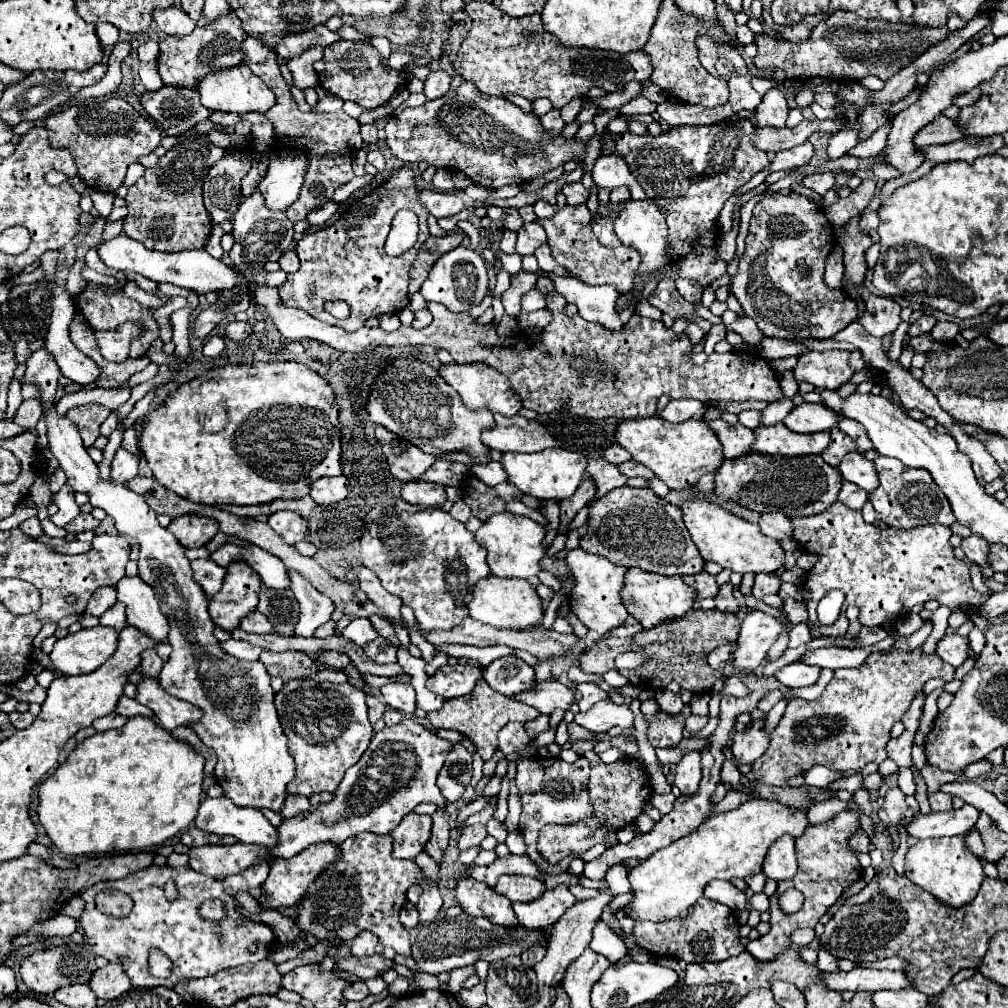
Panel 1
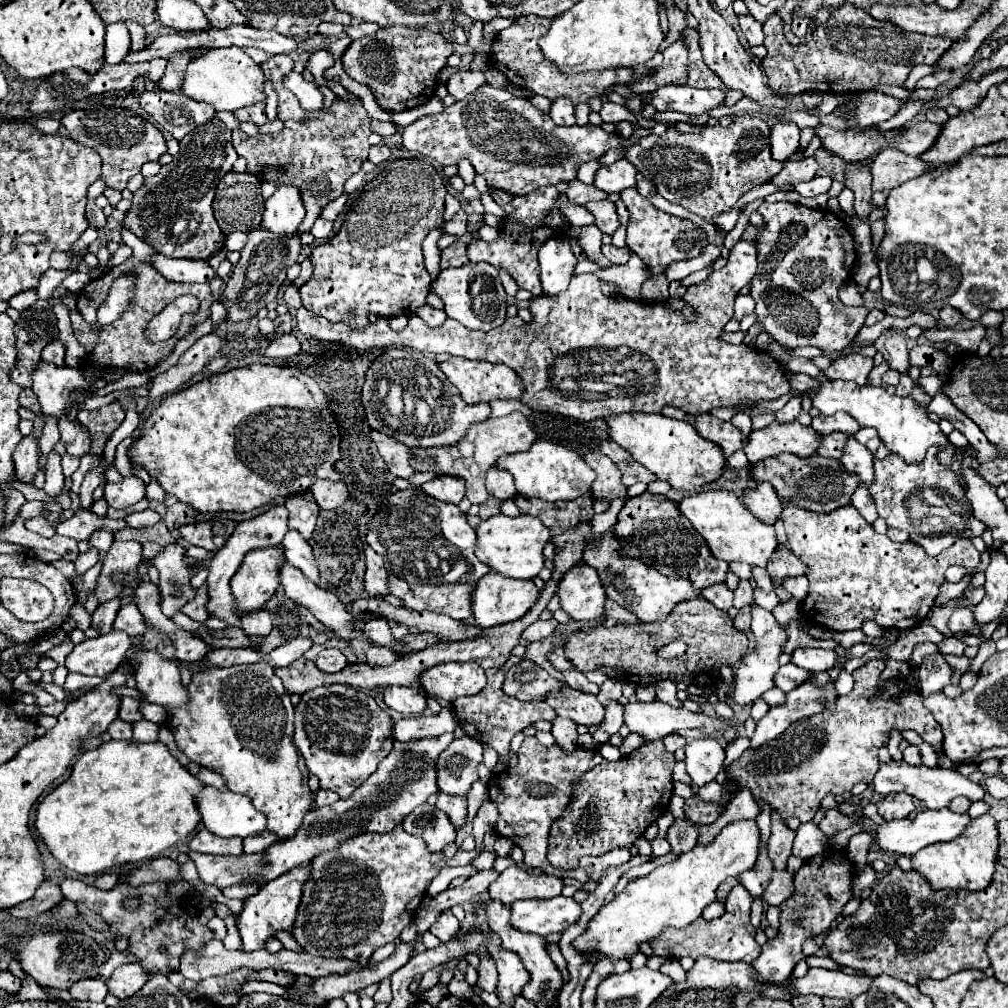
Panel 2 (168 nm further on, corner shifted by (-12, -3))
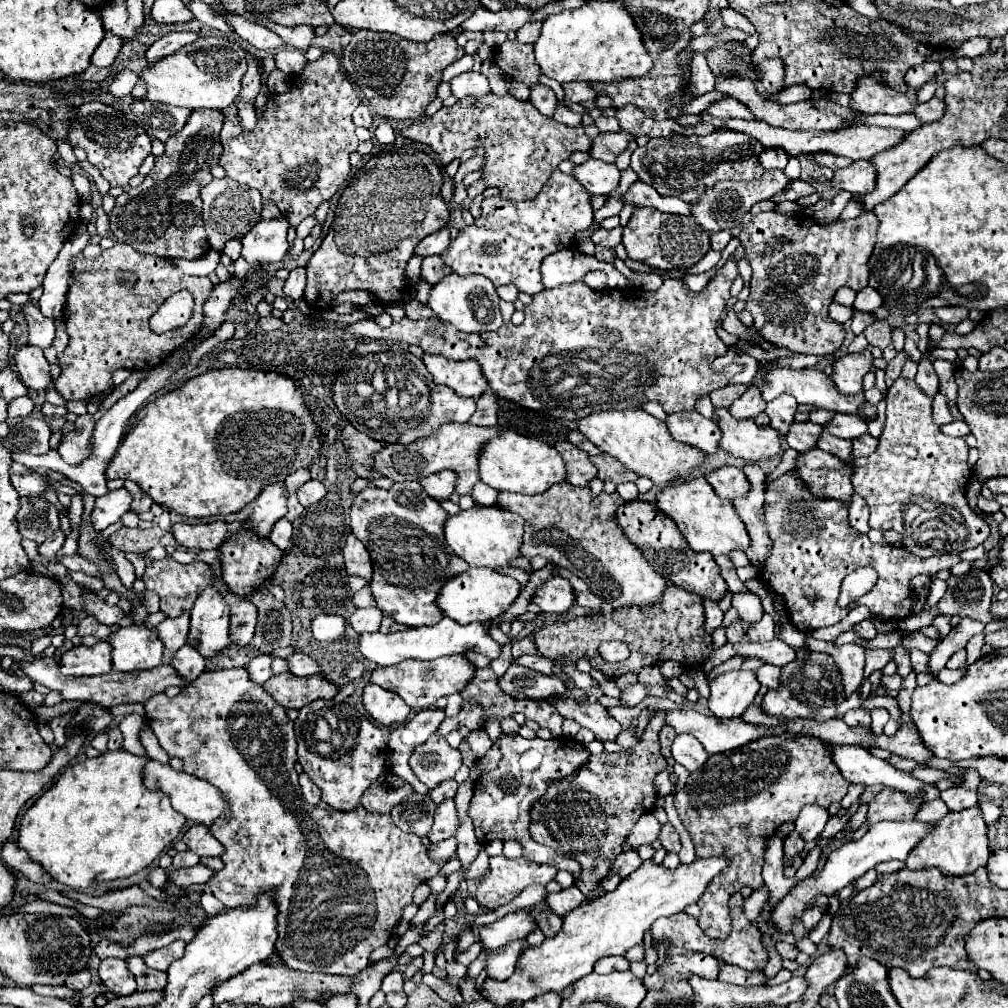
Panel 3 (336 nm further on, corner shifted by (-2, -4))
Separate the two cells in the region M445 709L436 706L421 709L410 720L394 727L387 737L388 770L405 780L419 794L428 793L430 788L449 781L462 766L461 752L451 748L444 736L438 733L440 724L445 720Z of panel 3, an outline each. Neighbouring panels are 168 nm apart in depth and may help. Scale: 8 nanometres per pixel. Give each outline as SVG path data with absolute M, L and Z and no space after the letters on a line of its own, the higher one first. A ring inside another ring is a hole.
M436 706L421 709L410 720L394 727L387 737L388 741L388 770L405 780L419 794L428 793L427 785L422 784L409 766L409 760L416 746L427 741L431 734L438 731L445 720L445 709Z
M435 731L413 750L409 766L415 777L430 789L454 778L462 766L461 758L460 750L451 748L445 737Z

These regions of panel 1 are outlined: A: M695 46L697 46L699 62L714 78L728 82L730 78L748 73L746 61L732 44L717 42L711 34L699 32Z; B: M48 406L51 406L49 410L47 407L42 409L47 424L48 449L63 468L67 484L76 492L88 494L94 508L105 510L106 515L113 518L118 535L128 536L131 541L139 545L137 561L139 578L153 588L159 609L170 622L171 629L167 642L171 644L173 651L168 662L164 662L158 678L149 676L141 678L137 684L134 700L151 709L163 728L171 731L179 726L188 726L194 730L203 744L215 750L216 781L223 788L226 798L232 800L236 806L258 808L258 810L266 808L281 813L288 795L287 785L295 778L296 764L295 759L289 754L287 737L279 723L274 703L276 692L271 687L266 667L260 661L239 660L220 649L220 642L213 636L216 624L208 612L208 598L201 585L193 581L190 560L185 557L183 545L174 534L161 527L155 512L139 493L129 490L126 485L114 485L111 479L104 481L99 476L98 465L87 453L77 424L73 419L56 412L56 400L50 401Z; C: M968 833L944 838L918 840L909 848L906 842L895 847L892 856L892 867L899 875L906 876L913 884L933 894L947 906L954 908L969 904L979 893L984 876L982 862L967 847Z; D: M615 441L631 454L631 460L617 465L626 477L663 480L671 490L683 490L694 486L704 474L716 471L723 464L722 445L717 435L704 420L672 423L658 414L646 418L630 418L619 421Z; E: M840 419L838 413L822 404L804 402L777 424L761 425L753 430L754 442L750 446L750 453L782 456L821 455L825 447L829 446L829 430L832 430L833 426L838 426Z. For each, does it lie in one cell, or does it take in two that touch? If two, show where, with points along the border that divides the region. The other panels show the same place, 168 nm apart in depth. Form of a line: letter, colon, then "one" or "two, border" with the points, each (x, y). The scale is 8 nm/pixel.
A: one
B: two, border (158, 678), (158, 682), (167, 692), (201, 710), (200, 717), (187, 725)
C: two, border (908, 847), (904, 853), (904, 874)
D: two, border (631, 459), (645, 465), (654, 476)
E: two, border (781, 421), (790, 429), (800, 433), (828, 431)

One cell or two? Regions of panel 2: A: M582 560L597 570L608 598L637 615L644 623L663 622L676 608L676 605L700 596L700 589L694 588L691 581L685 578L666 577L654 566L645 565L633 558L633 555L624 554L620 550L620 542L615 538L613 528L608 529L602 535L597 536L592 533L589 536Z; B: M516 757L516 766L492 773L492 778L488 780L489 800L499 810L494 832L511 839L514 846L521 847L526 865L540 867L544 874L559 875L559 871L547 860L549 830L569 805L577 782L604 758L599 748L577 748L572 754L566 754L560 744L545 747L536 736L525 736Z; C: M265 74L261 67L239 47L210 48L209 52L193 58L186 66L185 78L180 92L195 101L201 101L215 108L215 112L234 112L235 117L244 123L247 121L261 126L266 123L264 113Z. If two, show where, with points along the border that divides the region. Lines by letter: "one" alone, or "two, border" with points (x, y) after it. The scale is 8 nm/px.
A: one
B: one
C: two, border (263, 103), (244, 106), (234, 112)

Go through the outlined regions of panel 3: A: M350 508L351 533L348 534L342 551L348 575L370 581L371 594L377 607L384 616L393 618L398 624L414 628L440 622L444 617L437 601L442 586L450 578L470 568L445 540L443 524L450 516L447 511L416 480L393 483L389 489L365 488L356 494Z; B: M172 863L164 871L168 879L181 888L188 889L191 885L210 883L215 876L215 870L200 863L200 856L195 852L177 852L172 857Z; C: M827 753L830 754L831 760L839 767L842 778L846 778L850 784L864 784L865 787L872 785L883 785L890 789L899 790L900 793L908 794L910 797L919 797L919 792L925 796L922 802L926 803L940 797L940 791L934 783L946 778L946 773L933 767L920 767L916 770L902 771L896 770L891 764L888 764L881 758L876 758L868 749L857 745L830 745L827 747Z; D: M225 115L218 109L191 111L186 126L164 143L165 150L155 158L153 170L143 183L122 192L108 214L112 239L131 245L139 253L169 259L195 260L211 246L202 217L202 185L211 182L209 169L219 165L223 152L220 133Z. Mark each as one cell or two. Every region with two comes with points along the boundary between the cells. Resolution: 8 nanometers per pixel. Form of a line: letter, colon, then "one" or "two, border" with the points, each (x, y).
A: two, border (351, 533), (364, 545), (369, 554), (372, 568), (370, 581)
B: two, border (199, 863), (191, 867), (185, 866), (175, 869), (168, 875)
C: two, border (909, 772), (922, 781), (933, 783)
D: one

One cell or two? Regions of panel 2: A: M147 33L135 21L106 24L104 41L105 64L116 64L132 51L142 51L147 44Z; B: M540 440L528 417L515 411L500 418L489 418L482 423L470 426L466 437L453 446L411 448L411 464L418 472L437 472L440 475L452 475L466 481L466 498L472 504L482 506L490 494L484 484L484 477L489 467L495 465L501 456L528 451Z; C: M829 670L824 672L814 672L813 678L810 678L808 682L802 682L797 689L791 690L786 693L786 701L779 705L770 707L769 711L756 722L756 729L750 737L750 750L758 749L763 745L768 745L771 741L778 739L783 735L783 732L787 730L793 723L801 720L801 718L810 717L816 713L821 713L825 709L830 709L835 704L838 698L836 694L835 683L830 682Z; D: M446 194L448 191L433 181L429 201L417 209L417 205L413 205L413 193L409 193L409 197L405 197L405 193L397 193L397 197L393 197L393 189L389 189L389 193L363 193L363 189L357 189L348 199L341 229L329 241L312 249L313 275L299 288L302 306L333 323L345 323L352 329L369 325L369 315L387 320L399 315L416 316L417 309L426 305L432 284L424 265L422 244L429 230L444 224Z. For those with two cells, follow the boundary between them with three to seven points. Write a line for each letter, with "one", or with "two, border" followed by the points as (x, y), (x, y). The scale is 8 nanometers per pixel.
A: two, border (125, 22), (124, 25), (129, 33), (131, 49)
B: one
C: one
D: one

